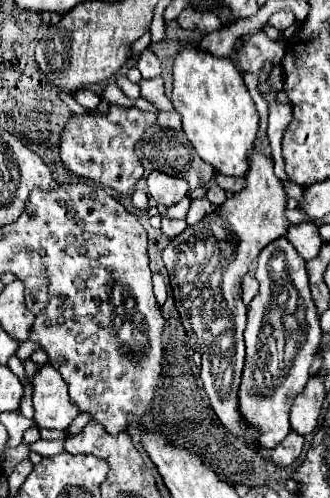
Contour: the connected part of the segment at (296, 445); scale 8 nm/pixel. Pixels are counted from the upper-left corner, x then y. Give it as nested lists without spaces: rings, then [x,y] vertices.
[[[289,432],[289,436],[275,450],[271,450],[271,460],[277,466],[287,468],[299,458],[301,452],[303,452],[303,436],[297,436],[297,434]]]

